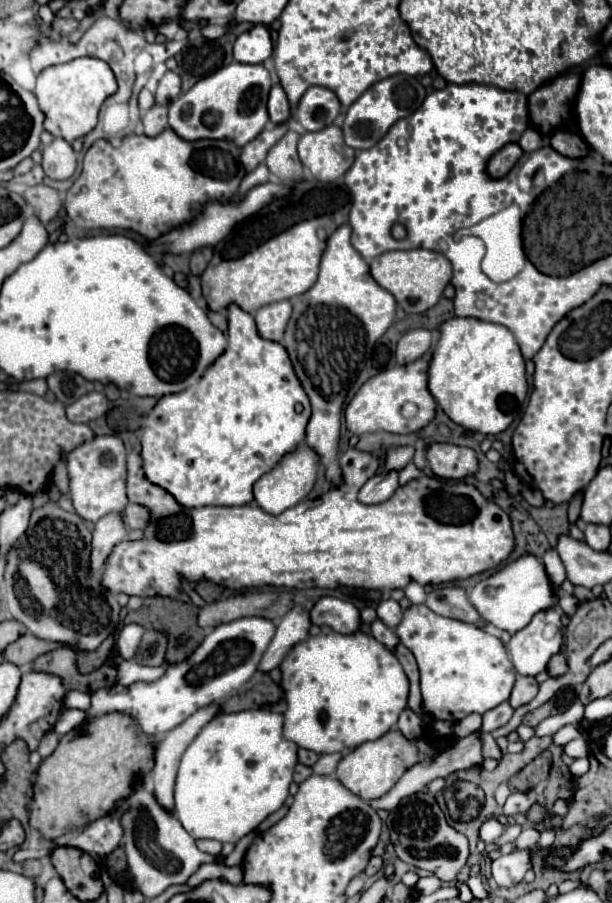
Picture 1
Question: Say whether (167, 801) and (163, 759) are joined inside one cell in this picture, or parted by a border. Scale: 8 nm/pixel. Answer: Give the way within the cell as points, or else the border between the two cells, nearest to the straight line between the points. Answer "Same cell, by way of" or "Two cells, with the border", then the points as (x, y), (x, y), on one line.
Same cell, by way of (170, 768)

